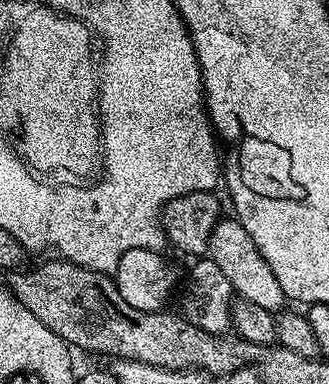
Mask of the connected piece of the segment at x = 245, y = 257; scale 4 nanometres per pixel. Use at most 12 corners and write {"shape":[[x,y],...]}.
{"shape":[[219,218],[208,258],[239,300],[275,313],[288,300],[256,241]]}

